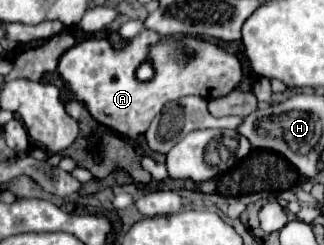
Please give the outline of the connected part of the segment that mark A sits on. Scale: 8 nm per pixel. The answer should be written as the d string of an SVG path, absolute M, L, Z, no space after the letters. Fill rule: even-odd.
M148 29L138 33L130 45L120 51L114 51L106 39L86 39L68 49L57 68L74 97L90 109L96 121L130 139L144 135L152 117L156 117L168 101L186 95L200 95L204 99L210 99L212 95L212 99L216 99L230 93L242 79L238 59L218 45L190 35L162 39ZM146 59L154 63L156 73L152 81L140 83L134 73Z

